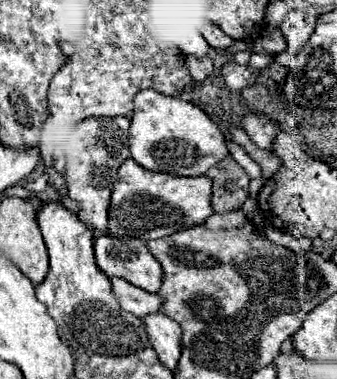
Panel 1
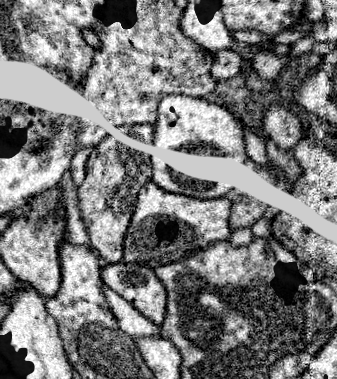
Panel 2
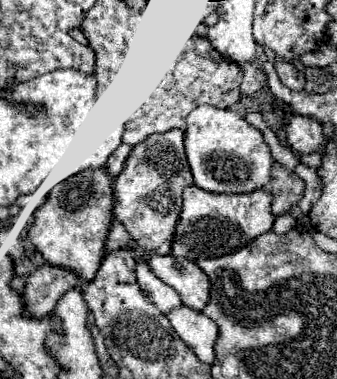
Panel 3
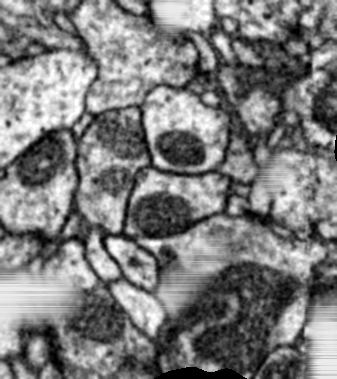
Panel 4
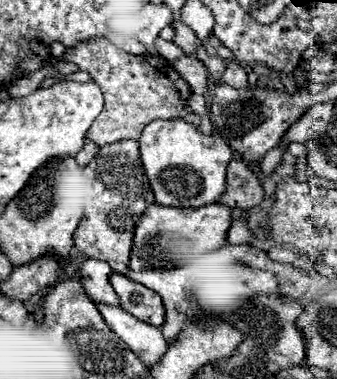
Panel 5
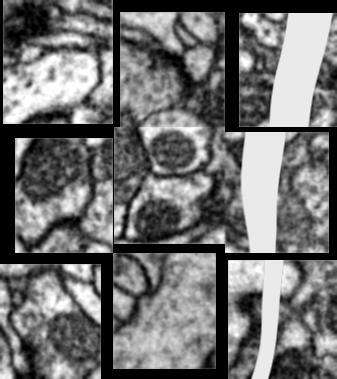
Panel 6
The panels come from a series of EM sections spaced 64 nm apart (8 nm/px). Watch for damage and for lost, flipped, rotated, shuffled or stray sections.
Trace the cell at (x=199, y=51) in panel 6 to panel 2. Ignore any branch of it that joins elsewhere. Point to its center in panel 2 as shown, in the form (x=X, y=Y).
(x=228, y=65)

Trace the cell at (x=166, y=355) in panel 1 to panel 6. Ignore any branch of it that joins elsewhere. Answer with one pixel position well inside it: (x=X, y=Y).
(x=120, y=304)

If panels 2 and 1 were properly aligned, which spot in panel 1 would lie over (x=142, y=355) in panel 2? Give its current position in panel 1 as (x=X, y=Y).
(x=136, y=325)

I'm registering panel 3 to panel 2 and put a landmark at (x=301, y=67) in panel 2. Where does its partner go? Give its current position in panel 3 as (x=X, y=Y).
(x=325, y=90)

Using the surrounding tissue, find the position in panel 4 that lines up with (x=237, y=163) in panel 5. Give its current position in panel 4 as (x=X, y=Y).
(x=235, y=131)

